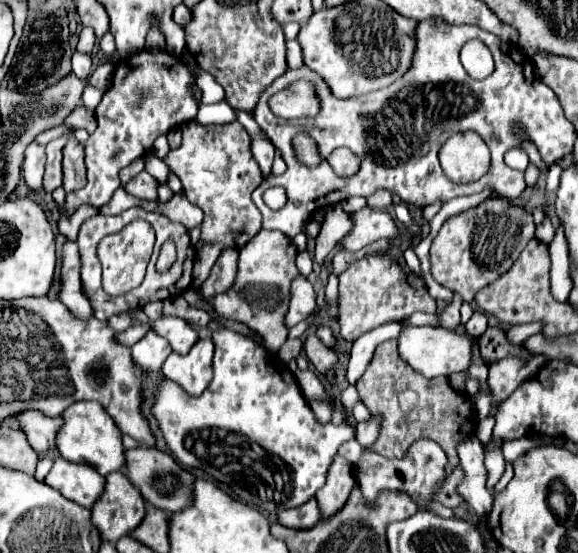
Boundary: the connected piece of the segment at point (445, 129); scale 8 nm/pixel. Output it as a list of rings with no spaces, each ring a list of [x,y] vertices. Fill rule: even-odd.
[[[440,19],[420,21],[416,29],[416,55],[412,59],[412,67],[404,77],[386,89],[362,97],[336,99],[322,79],[318,89],[324,93],[324,123],[312,123],[312,127],[282,121],[268,109],[268,99],[298,79],[316,83],[316,75],[304,65],[298,69],[286,69],[276,83],[266,87],[254,111],[256,123],[274,143],[274,147],[282,151],[282,157],[288,165],[286,173],[276,177],[276,183],[272,179],[274,175],[270,175],[252,193],[252,201],[262,213],[262,229],[268,231],[282,231],[284,235],[294,237],[304,231],[304,225],[312,213],[324,205],[336,205],[354,195],[370,197],[378,189],[396,193],[400,199],[416,205],[430,205],[436,199],[446,203],[460,195],[482,193],[484,189],[492,189],[498,197],[512,201],[520,197],[520,193],[526,189],[526,183],[524,175],[510,173],[510,167],[504,163],[504,153],[516,149],[522,135],[536,145],[548,165],[556,163],[556,95],[552,95],[550,87],[534,75],[534,67],[530,69],[530,61],[520,47],[514,47],[512,51],[512,45],[502,43],[496,35],[482,31],[476,25],[456,27],[440,23]],[[470,39],[480,39],[490,47],[490,51],[494,51],[496,69],[482,81],[468,77],[460,63],[460,49]],[[516,127],[522,129],[520,135],[514,131]],[[468,129],[476,131],[490,147],[492,167],[480,181],[466,187],[454,185],[446,179],[438,165],[438,149],[446,137]],[[300,133],[310,135],[318,145],[322,159],[316,167],[308,167],[296,159],[292,139]],[[338,147],[350,147],[358,157],[362,157],[362,167],[354,177],[338,177],[328,165],[328,155]],[[276,185],[286,187],[288,203],[282,209],[272,211],[264,205],[262,193]]]

